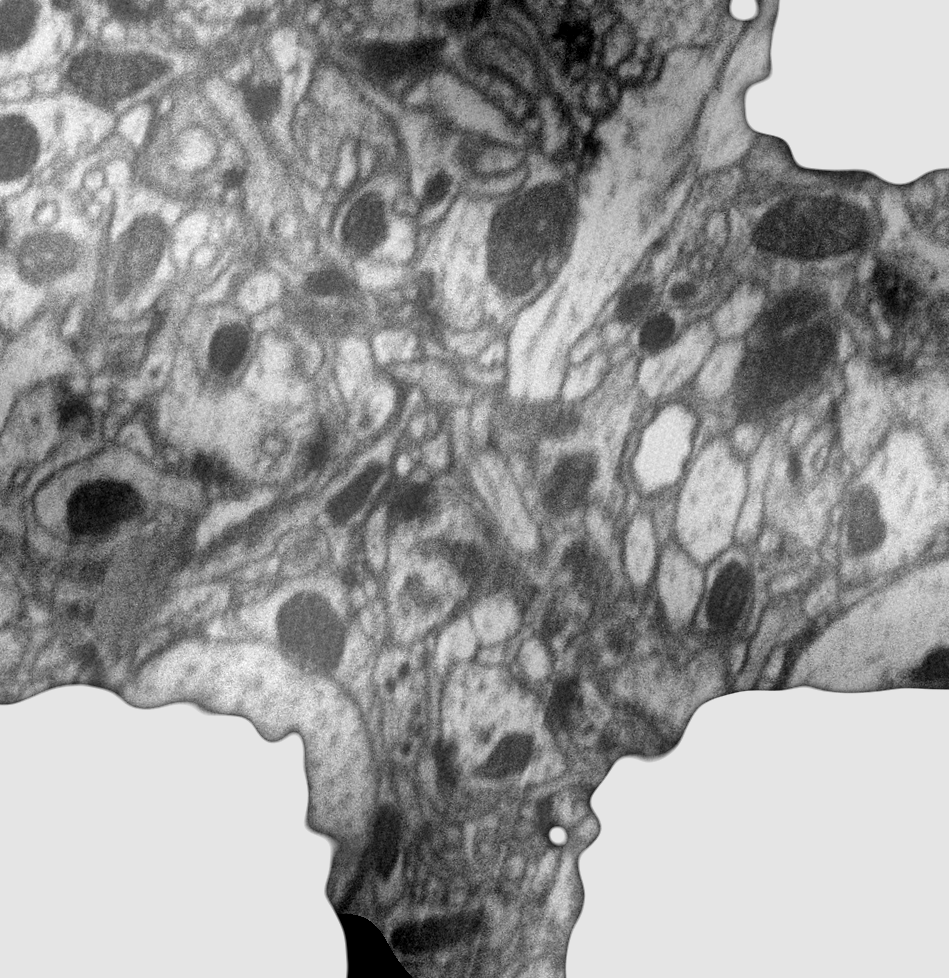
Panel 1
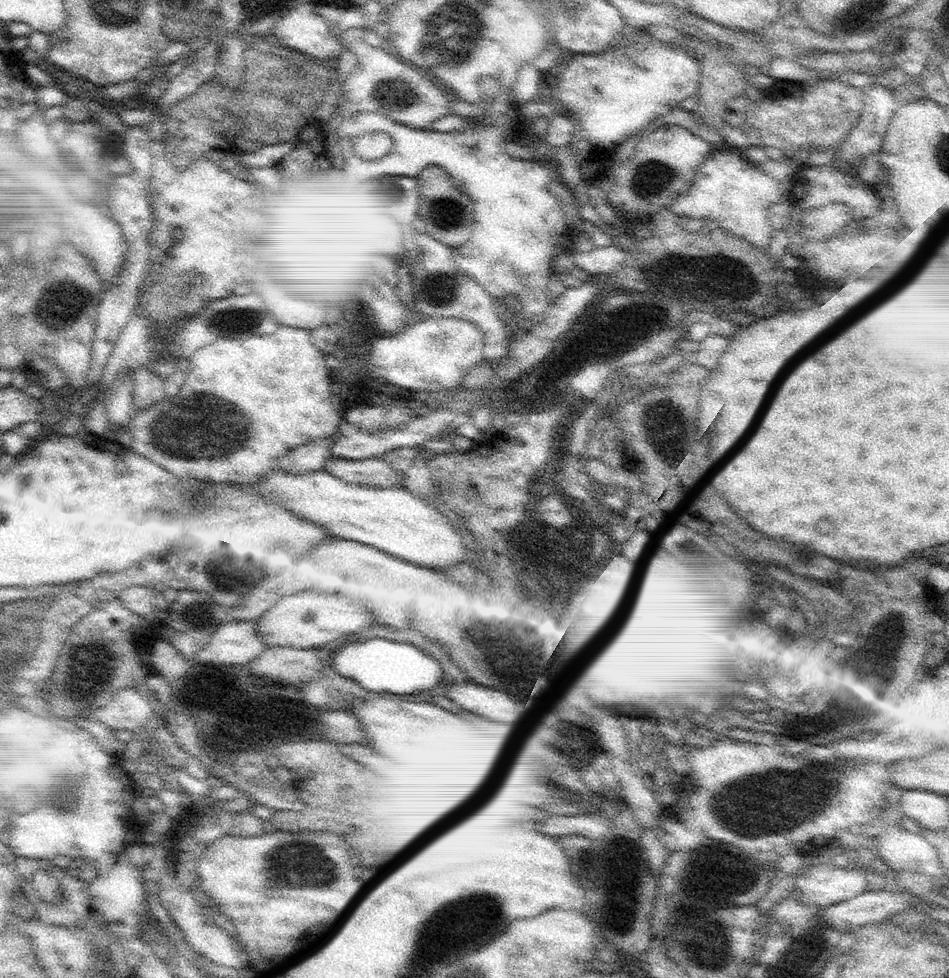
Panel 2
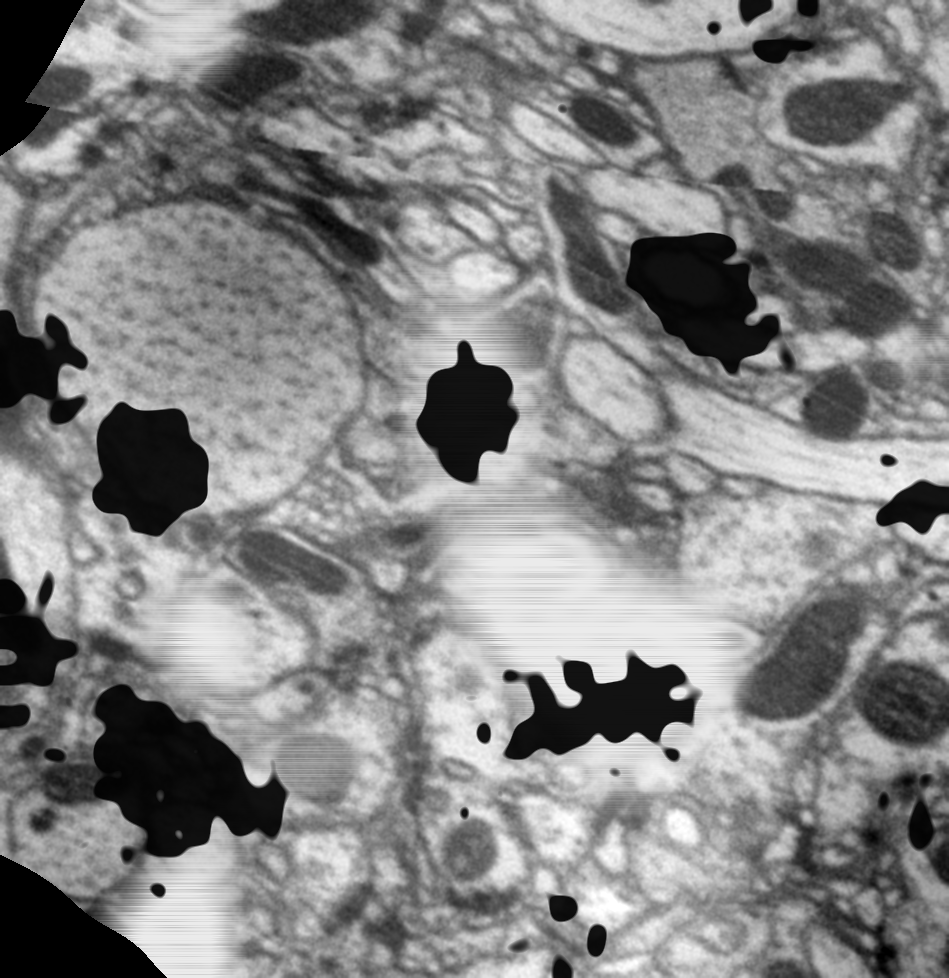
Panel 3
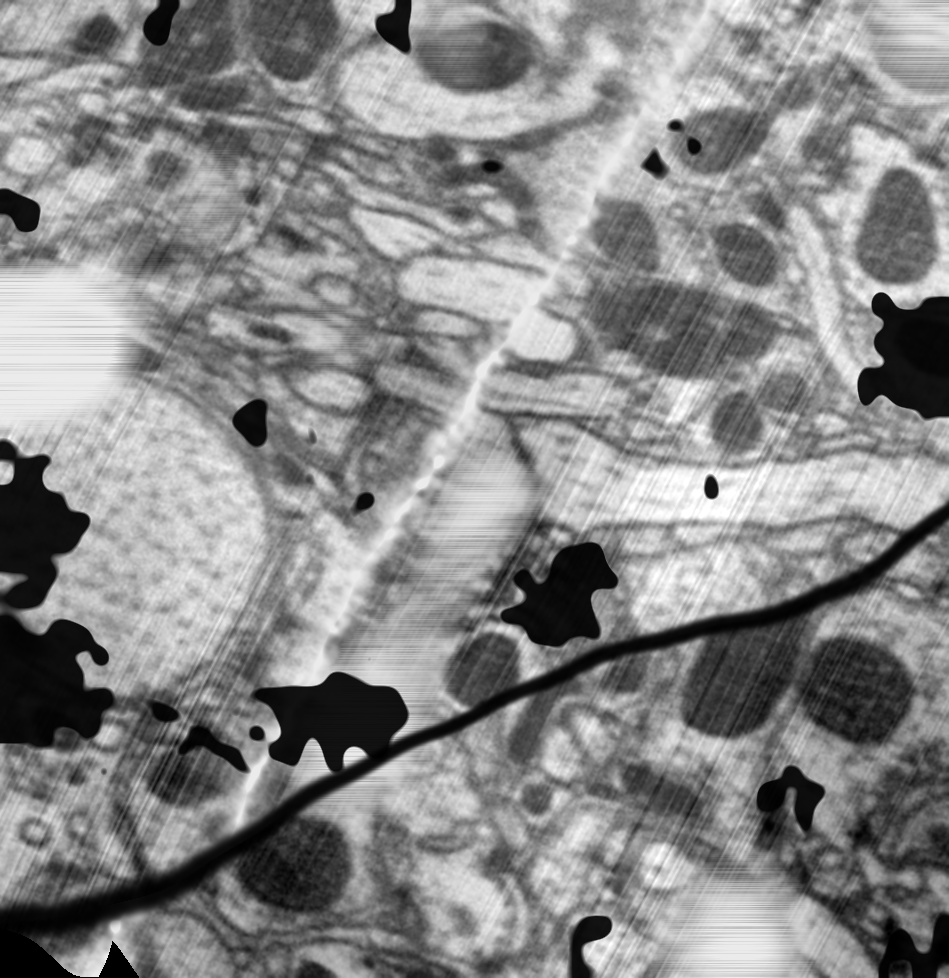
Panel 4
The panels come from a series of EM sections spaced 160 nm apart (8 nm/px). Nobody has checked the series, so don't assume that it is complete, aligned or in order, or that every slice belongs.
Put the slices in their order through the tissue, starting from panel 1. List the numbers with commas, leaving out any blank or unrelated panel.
1, 2, 3, 4

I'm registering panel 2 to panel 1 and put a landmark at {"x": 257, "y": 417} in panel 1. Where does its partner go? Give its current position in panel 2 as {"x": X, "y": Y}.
{"x": 500, "y": 280}

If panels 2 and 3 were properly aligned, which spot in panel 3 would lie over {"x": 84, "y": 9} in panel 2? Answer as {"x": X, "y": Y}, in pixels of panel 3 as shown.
{"x": 808, "y": 976}

